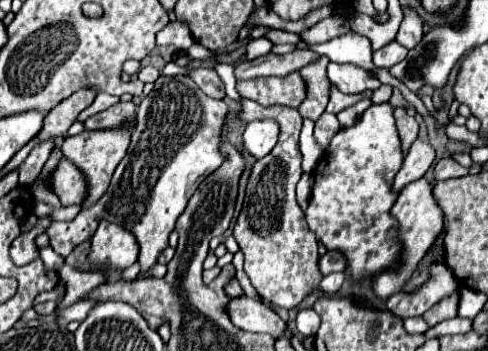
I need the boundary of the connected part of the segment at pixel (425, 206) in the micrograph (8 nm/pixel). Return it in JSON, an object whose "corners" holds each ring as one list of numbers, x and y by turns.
{"corners":[[425,177,419,179,419,181,409,183,399,193,395,205,391,207,391,215,399,221,399,241,401,241,403,253,401,253,399,269,395,269,395,271,383,271,383,273,379,273,379,277,371,279,373,293,379,299,383,299,383,301,387,301,393,293,397,293,397,291,403,289,403,285,411,279,411,275,419,267,419,261,425,257,425,253,429,251,429,247,435,243,437,235,443,229,443,211,439,209,437,201,433,197,433,187,431,187,431,183]]}

